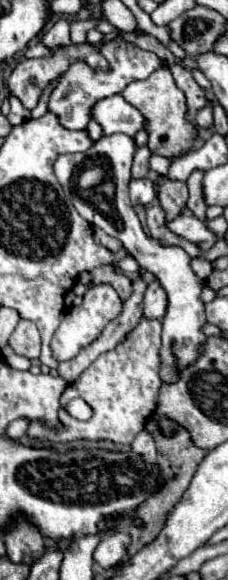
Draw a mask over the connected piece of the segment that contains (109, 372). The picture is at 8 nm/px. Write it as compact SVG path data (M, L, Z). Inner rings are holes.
M142 317L138 325L112 349L102 355L74 381L66 387L60 399L58 417L64 425L64 431L50 431L42 423L30 423L26 435L38 441L52 441L52 443L68 443L76 439L86 441L112 441L118 445L130 445L134 437L146 429L148 419L156 411L158 401L158 387L162 385L158 371L160 371L160 331L162 323L156 319ZM82 397L92 407L92 417L88 421L78 421L64 409L68 401Z

